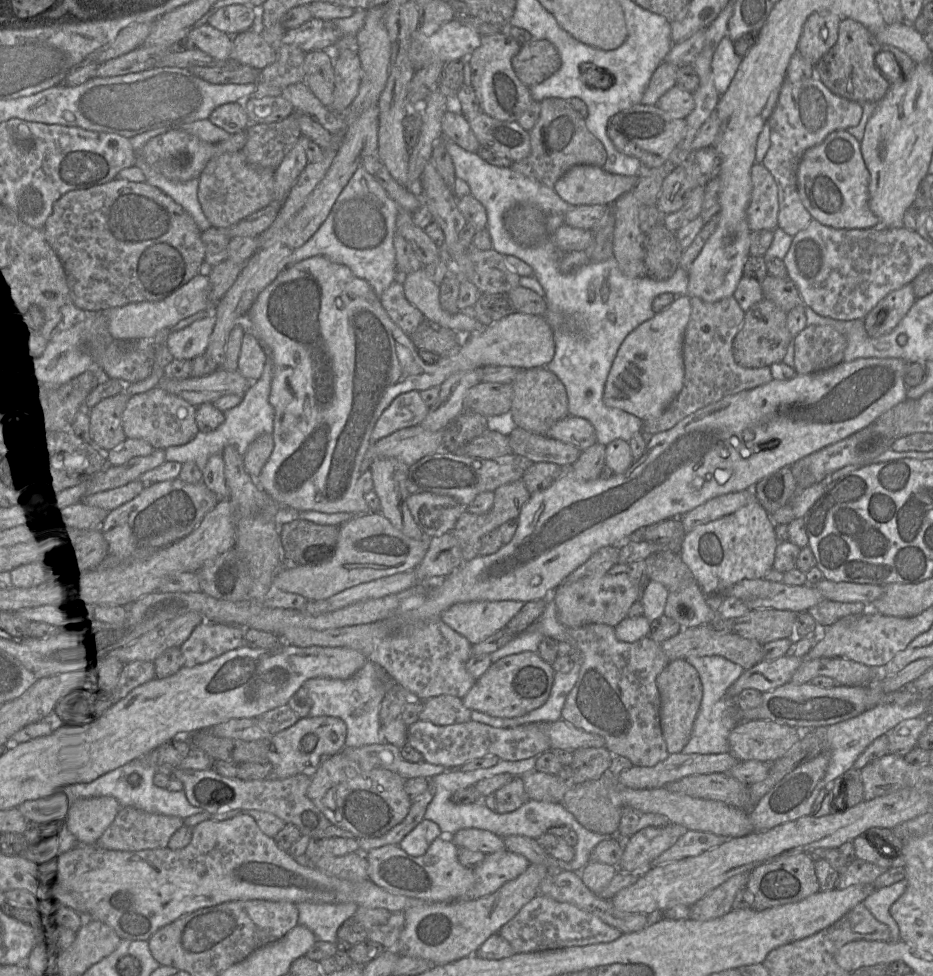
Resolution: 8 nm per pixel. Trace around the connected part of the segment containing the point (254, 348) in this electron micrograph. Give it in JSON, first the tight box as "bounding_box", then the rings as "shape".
{"bounding_box":[238,331,268,381],"shape":[[[246,331],[242,340],[238,358],[238,370],[249,381],[258,380],[264,370],[268,354],[261,342],[250,331]]]}

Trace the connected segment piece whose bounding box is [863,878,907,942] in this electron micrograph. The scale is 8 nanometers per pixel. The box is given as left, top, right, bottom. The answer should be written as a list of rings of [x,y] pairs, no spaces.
[[[904,878],[890,886],[874,889],[863,901],[864,906],[873,917],[880,923],[888,926],[890,932],[889,942],[900,940],[899,928],[890,914],[890,907],[905,892],[906,887],[907,881]]]

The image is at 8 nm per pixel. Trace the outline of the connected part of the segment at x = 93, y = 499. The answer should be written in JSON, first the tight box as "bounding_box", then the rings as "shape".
{"bounding_box":[81,480,145,512],"shape":[[[135,480],[117,488],[86,495],[81,502],[109,512],[134,499],[145,486],[142,481]]]}

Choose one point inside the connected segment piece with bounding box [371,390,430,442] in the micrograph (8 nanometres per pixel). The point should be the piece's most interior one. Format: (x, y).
(408, 409)

